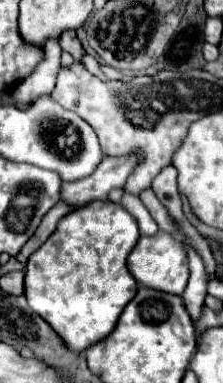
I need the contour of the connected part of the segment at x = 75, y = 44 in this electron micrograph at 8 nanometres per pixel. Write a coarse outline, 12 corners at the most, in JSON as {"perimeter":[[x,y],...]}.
{"perimeter":[[63,31],[59,43],[81,61],[83,47],[75,31]]}

